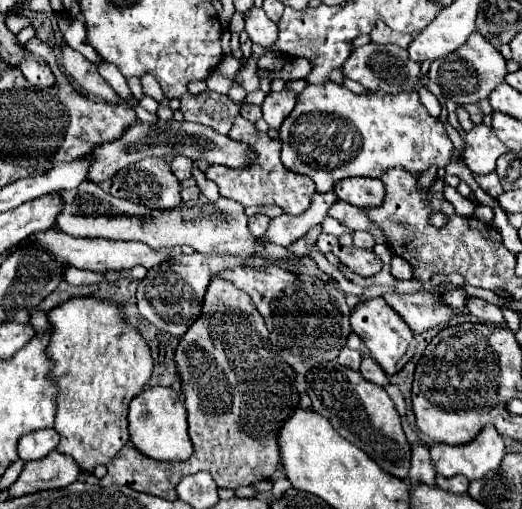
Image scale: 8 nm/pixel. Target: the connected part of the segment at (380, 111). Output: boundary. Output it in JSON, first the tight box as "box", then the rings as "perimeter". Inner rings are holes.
{"box":[280,82,454,194],"perimeter":[[[328,82],[326,86],[306,86],[302,94],[298,94],[298,102],[290,116],[282,122],[280,130],[282,142],[282,164],[288,170],[298,170],[298,174],[306,174],[314,184],[316,192],[326,194],[344,178],[382,178],[382,174],[390,168],[404,168],[406,172],[420,178],[430,166],[444,168],[450,162],[450,154],[454,150],[444,124],[428,114],[428,110],[420,104],[418,90],[404,92],[404,94],[382,94],[382,92],[368,92],[368,94],[354,94],[346,86]]]}

